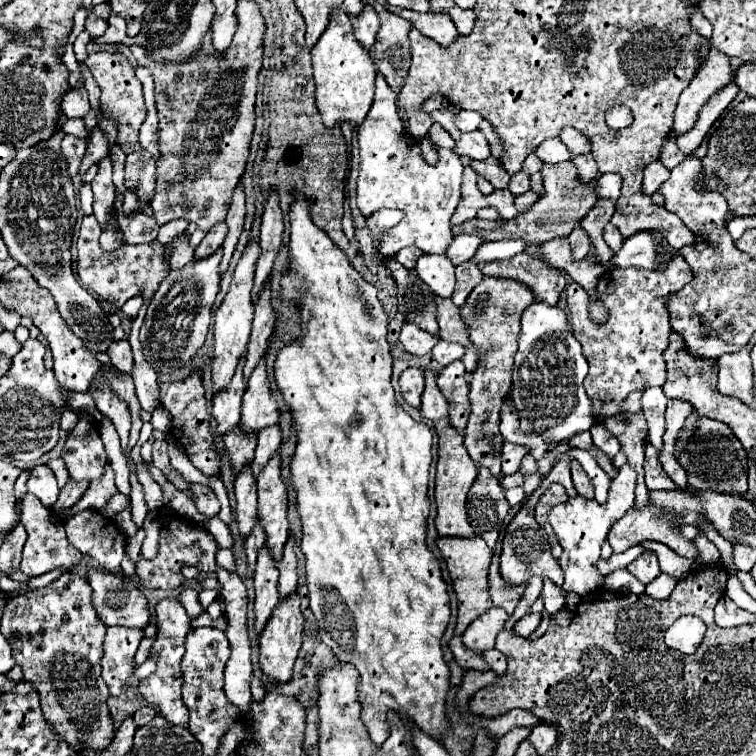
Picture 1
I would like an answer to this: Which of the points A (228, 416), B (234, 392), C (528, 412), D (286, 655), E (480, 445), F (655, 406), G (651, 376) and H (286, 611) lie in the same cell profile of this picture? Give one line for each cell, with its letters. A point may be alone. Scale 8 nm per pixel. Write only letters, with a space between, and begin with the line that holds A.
A B
C
D H
E
F
G

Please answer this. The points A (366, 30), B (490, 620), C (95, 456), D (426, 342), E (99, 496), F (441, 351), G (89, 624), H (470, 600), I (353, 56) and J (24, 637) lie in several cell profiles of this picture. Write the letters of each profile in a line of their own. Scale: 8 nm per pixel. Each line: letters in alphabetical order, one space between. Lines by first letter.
A
B
C
D
E
F
G J
H
I

